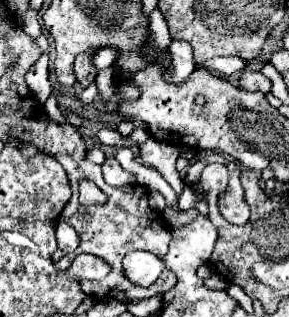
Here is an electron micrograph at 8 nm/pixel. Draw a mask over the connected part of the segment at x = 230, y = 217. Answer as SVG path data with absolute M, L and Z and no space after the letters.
M235 162L227 164L229 186L223 194L219 194L219 212L221 216L237 226L243 226L249 220L249 206L243 196L243 188L239 182L239 168Z

